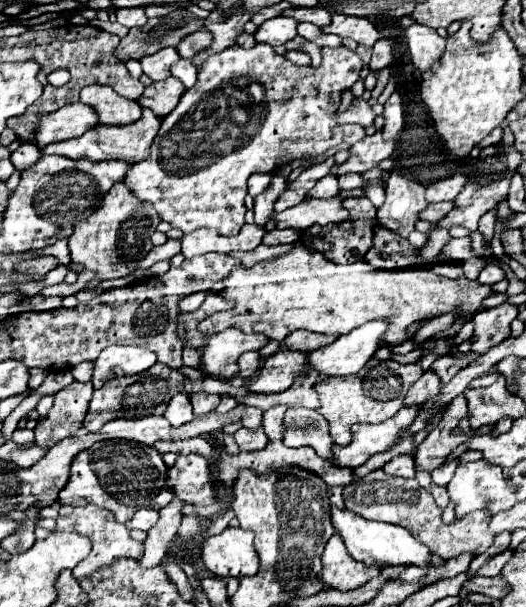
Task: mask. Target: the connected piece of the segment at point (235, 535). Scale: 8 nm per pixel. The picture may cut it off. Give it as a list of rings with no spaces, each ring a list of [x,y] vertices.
[[[225,528],[221,534],[207,538],[201,546],[201,558],[207,570],[221,578],[255,576],[259,570],[259,554],[249,530]]]

